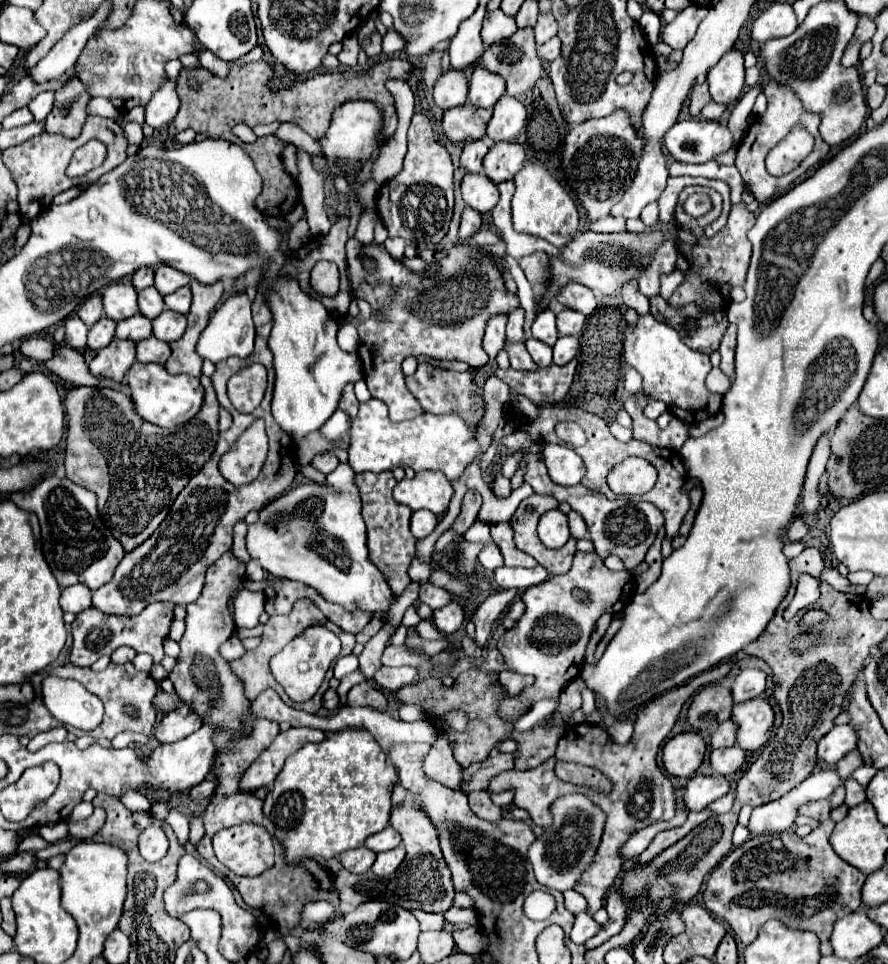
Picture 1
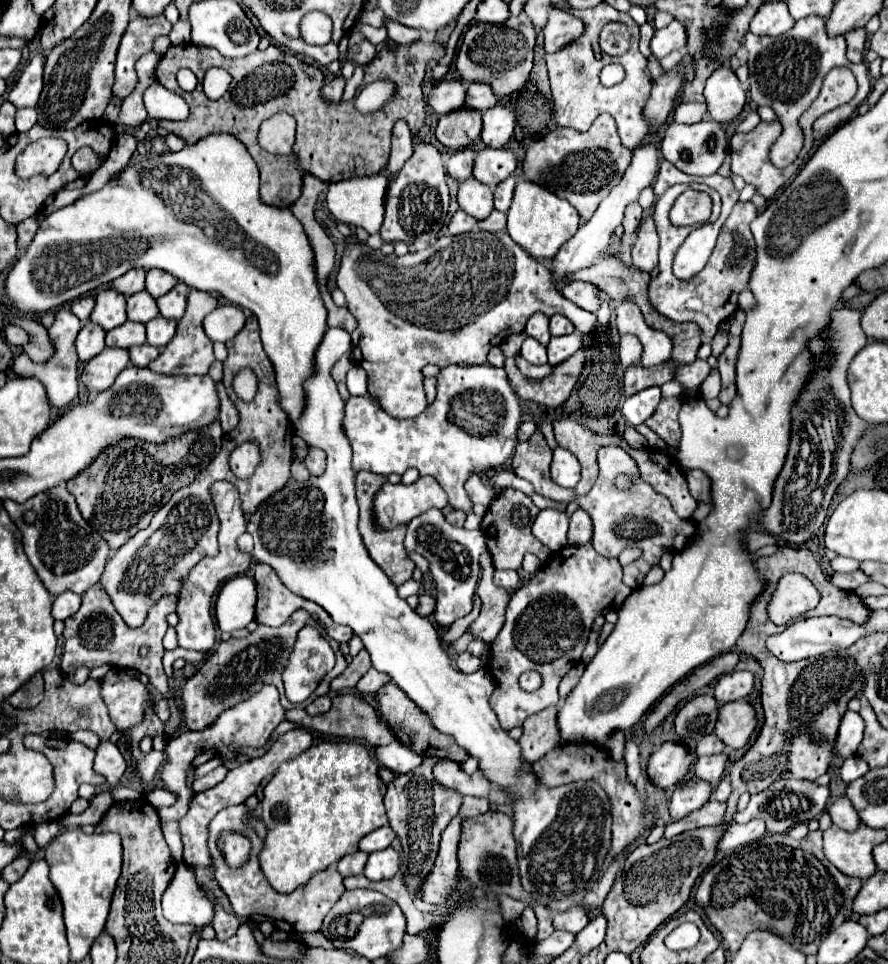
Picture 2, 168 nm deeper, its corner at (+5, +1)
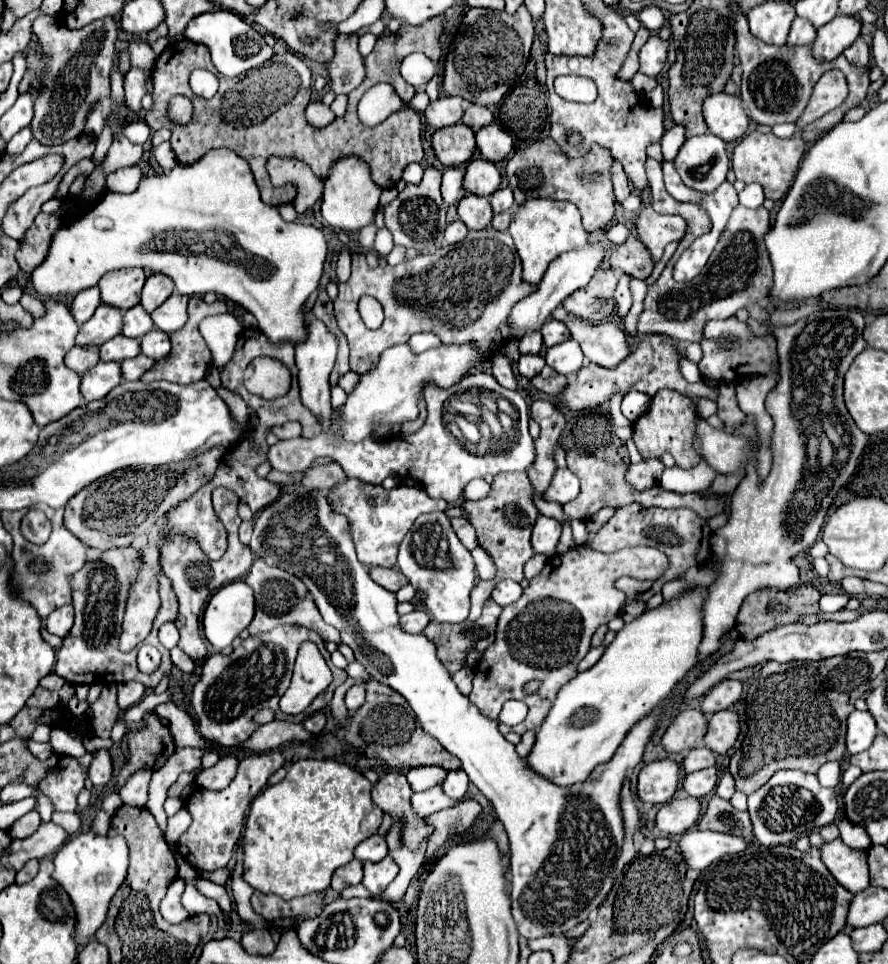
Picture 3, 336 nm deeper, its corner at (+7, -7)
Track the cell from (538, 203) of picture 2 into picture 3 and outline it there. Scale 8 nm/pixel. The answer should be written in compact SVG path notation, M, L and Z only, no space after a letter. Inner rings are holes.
M530 198L518 204L516 212L512 214L508 232L514 238L518 256L522 260L522 278L528 284L538 284L548 264L558 254L572 250L572 248L580 248L588 242L588 234L582 228L578 208L570 202L556 202L556 200L544 200L544 198Z

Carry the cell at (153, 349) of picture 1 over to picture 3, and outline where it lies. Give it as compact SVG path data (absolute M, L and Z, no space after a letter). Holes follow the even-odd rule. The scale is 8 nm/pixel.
M138 354L136 358L122 362L122 378L124 380L140 380L144 372L148 372L154 366L154 360L150 360L144 354Z

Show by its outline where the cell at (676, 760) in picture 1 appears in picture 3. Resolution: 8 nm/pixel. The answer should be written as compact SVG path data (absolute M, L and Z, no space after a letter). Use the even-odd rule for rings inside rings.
M656 760L640 770L638 796L646 804L666 804L678 788L678 764L674 760Z

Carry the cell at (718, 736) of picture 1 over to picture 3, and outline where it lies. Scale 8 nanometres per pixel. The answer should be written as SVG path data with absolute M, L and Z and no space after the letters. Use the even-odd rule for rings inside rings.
M698 746L690 750L690 754L684 758L684 770L686 772L696 772L702 768L710 768L716 764L716 754L710 752L706 746Z

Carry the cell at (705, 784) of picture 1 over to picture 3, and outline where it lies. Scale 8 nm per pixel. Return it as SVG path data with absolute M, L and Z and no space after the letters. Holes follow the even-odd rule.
M686 796L686 798L674 798L666 802L658 816L656 816L656 828L664 834L684 834L688 828L692 828L700 816L700 800Z

